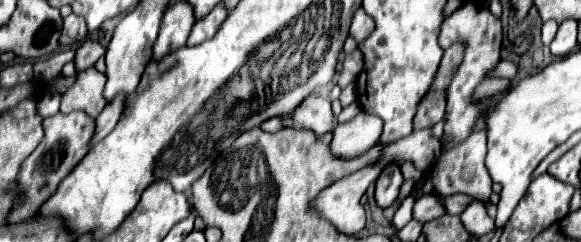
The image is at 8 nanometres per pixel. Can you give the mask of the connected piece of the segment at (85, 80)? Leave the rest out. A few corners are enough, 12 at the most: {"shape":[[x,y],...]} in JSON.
{"shape":[[95,68],[77,74],[61,94],[61,112],[97,118],[107,78]]}

